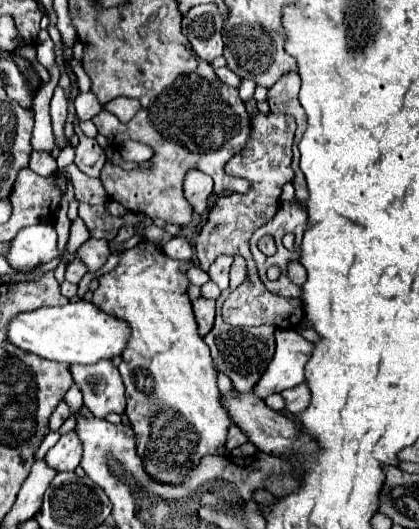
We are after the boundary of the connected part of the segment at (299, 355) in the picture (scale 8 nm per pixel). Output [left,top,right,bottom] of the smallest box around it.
[253,330,311,398]

